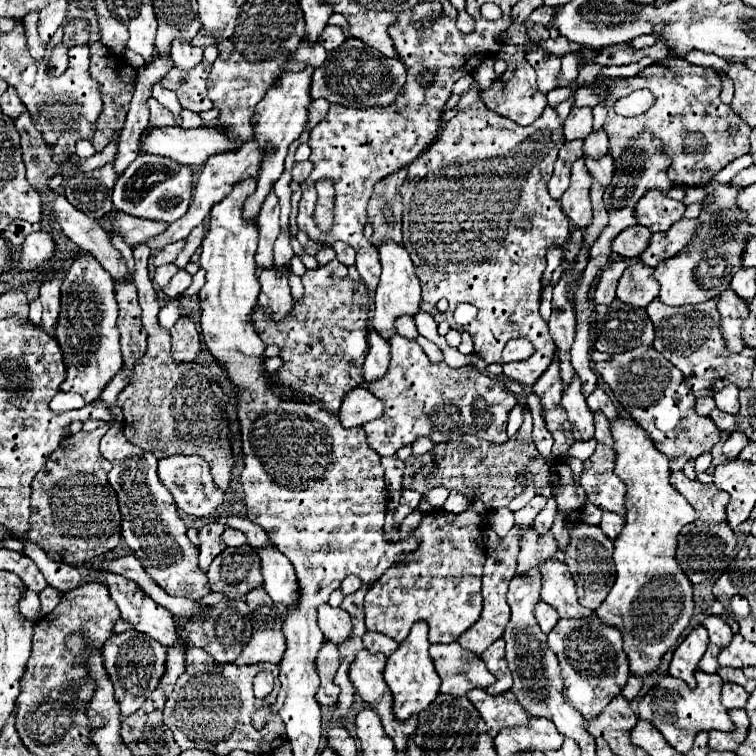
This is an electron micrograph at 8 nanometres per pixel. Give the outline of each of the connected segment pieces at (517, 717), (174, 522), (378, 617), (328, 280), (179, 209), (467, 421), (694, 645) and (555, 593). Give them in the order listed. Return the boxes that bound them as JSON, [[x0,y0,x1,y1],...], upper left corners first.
[[466,688,530,738],[100,422,210,600],[366,500,486,644],[252,258,370,414],[112,154,194,224],[364,336,518,456],[670,626,708,688],[542,560,592,618]]

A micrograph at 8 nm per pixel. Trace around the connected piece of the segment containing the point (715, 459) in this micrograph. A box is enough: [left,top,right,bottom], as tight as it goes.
[706,434,728,474]

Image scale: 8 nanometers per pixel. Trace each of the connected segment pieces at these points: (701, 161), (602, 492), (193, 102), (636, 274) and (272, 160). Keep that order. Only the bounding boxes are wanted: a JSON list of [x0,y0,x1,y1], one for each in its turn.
[[604,64,750,186],[580,416,626,516],[164,46,220,113],[616,262,658,308],[242,68,314,222]]

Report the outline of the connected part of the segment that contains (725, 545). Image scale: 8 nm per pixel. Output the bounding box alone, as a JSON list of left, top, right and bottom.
[670,472,736,584]

